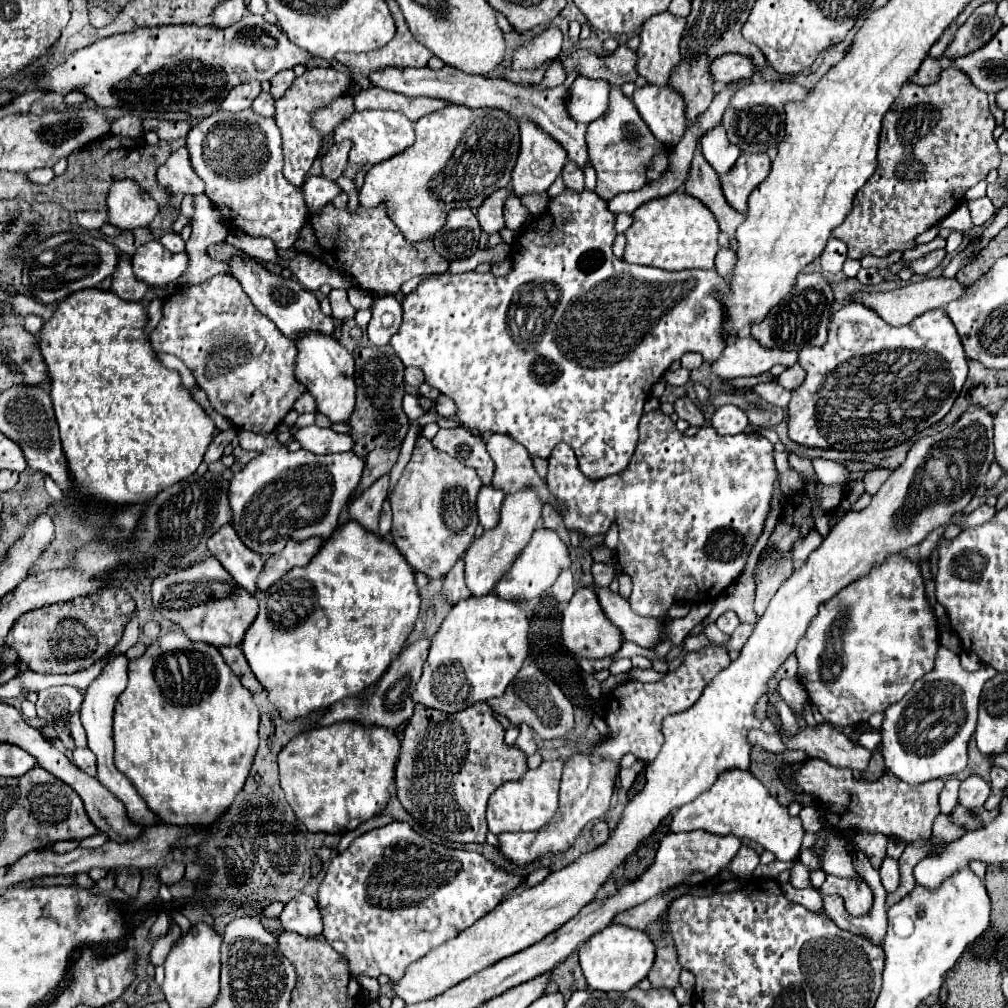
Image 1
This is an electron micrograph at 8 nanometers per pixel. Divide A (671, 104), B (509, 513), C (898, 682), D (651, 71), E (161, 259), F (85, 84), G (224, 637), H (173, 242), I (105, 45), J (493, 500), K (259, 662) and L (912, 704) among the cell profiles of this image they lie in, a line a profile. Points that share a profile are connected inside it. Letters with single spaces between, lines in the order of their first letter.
A
B
C
D
E
F I
G
H
J
K
L

